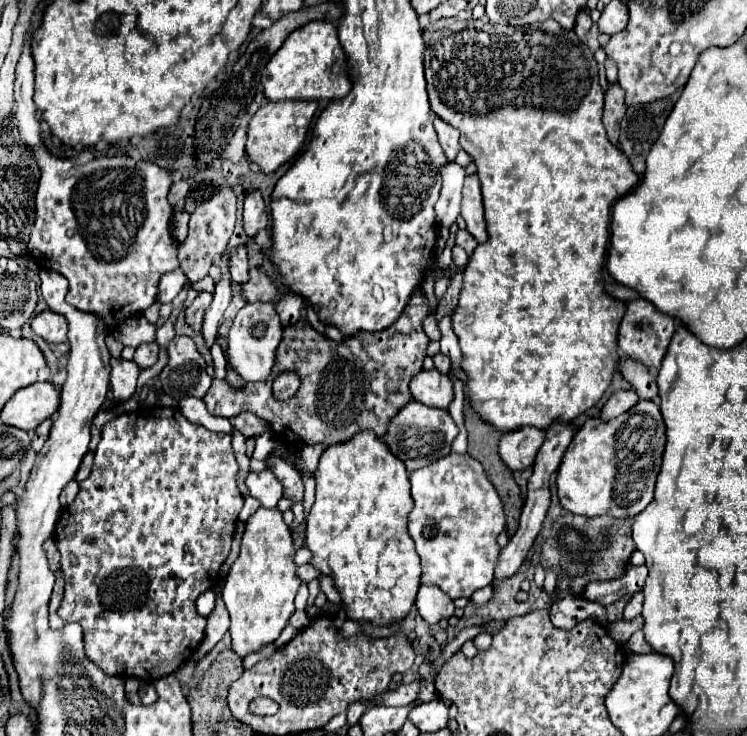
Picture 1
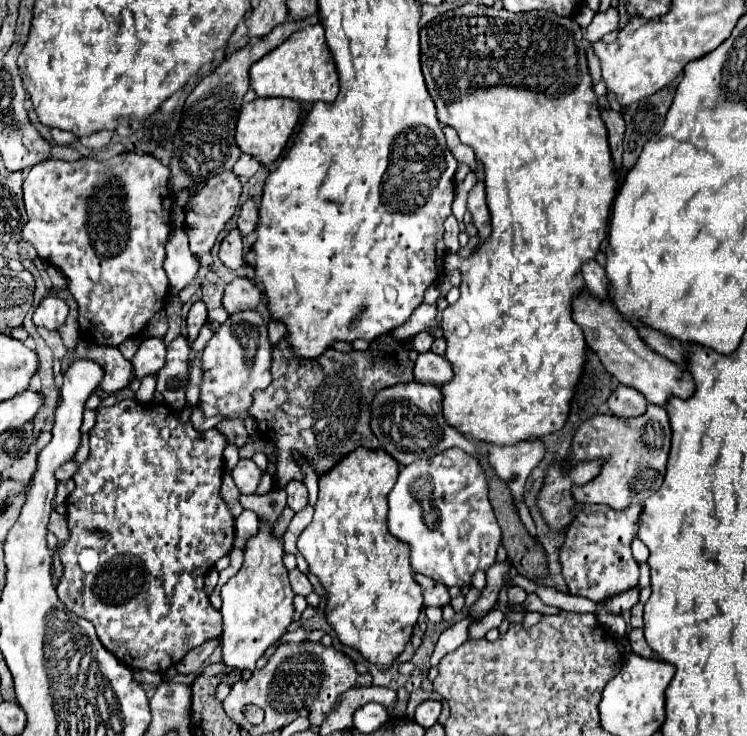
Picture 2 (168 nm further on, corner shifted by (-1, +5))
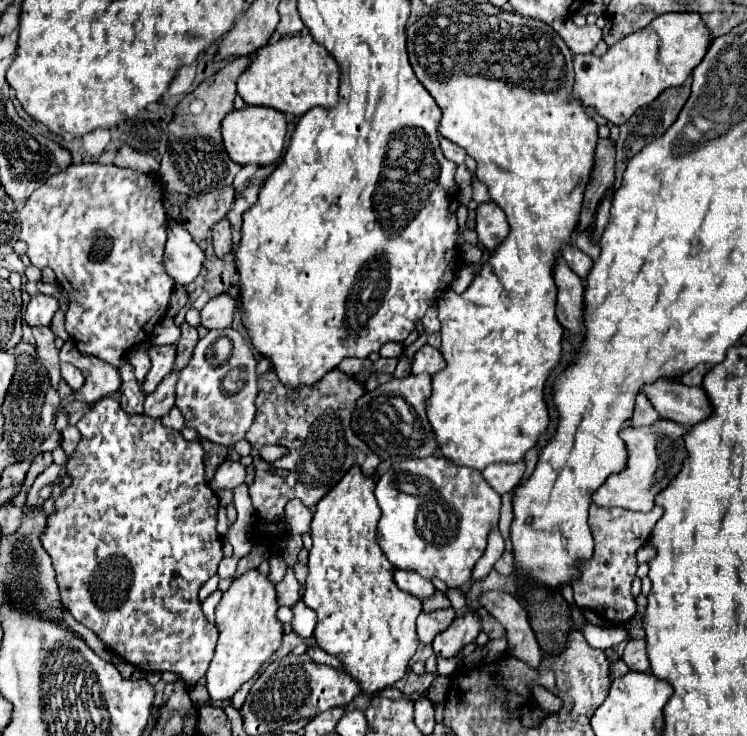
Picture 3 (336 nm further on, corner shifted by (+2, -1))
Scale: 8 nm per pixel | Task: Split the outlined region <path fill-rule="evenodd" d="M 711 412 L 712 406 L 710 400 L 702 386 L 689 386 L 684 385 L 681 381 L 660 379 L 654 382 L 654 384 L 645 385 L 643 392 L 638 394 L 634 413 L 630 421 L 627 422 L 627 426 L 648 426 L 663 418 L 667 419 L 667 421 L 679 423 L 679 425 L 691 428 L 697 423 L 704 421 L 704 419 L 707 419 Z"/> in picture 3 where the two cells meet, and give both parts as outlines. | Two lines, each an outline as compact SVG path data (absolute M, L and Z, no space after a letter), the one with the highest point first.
M660 379L654 384L645 385L643 393L661 418L687 428L701 423L712 412L710 400L702 386Z
M640 392L636 398L634 413L627 422L627 426L642 427L652 425L661 419L660 413L656 412L648 396Z

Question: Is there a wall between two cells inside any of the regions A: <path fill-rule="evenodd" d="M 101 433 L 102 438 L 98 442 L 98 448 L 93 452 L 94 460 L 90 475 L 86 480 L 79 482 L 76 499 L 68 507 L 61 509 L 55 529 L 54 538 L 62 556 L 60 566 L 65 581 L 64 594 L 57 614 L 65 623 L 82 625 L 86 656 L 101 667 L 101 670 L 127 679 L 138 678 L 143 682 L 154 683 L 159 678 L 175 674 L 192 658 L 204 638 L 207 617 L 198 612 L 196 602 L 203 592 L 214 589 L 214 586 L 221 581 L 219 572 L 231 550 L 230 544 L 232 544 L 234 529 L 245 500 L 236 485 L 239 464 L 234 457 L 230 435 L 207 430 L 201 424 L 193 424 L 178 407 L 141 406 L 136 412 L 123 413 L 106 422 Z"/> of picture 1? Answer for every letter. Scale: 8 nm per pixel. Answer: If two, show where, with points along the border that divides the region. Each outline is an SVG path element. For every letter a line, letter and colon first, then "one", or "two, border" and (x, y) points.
A: one

